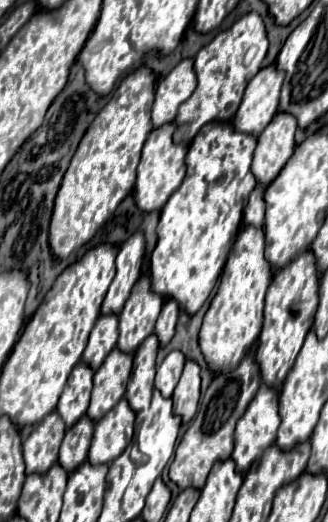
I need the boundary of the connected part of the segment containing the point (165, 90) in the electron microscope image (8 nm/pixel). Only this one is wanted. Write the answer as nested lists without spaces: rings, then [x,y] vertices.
[[[182,59],[164,79],[158,81],[156,87],[156,101],[152,107],[152,123],[160,127],[176,119],[176,111],[180,103],[184,103],[196,87],[194,75],[194,61]]]

